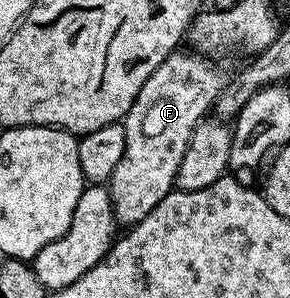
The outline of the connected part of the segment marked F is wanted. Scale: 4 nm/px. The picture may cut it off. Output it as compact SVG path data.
M197 52L182 53L169 54L164 64L144 80L144 88L140 88L132 108L126 113L124 156L120 156L120 164L116 164L116 172L112 172L108 183L114 220L119 227L140 224L140 220L175 189L188 140L204 116L209 115L206 113L209 110L211 113L226 87L227 75L222 75L209 57Z

